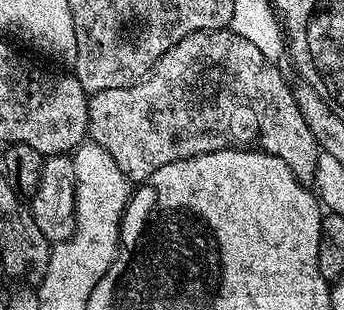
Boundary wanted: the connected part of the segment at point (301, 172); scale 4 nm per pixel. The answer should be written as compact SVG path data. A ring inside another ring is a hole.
M234 31L195 32L182 38L170 50L166 50L163 58L156 61L152 73L145 80L139 80L136 84L114 90L91 93L88 97L88 136L91 143L102 146L102 150L106 150L110 154L110 158L114 158L118 170L122 170L122 174L129 182L149 180L157 170L170 162L188 160L192 156L201 156L207 152L221 152L223 148L255 149L257 152L265 152L282 162L286 162L286 166L290 166L290 170L301 182L311 181L316 175L316 163L321 151L316 147L314 134L310 134L310 126L306 126L306 118L302 118L302 110L298 110L295 91L290 87L290 84L288 88L283 74L276 67L277 65L273 61L266 58L266 54L262 54L262 50L258 50L258 46L246 42L246 38L242 38Z

